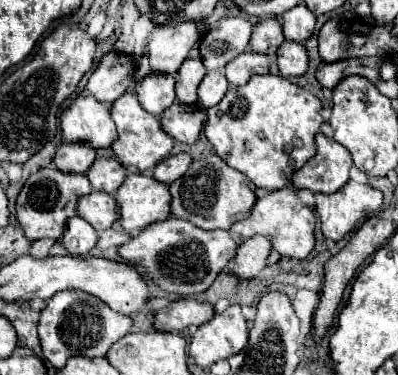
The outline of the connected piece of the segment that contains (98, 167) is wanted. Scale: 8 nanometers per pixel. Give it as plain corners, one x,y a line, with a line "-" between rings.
98,157
86,175
94,191
114,195
122,181
126,179
126,167
114,157

